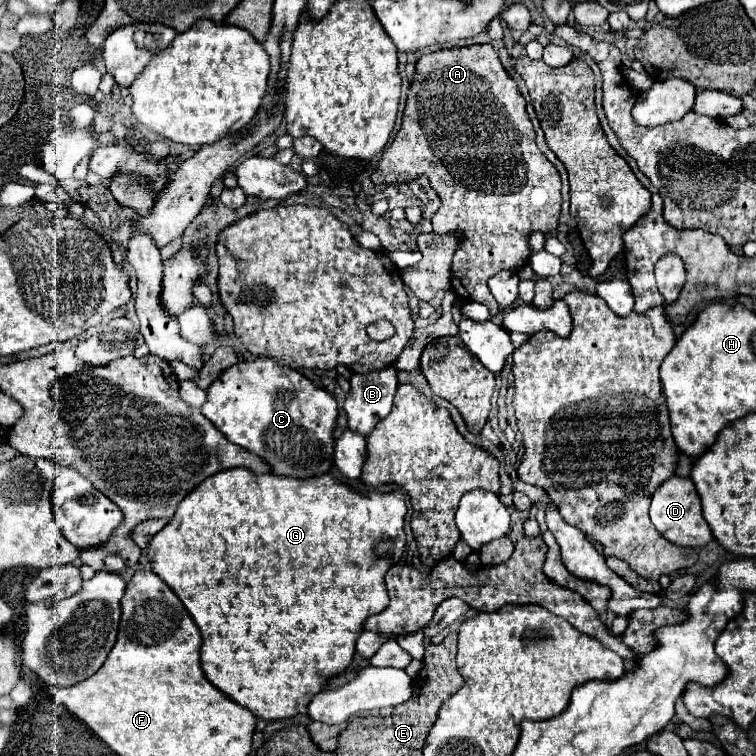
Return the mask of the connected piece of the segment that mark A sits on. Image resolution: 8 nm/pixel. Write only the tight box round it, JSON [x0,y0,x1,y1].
[371,44,561,316]

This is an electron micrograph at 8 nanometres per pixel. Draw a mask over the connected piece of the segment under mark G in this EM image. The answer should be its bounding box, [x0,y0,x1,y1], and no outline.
[147,468,407,720]

